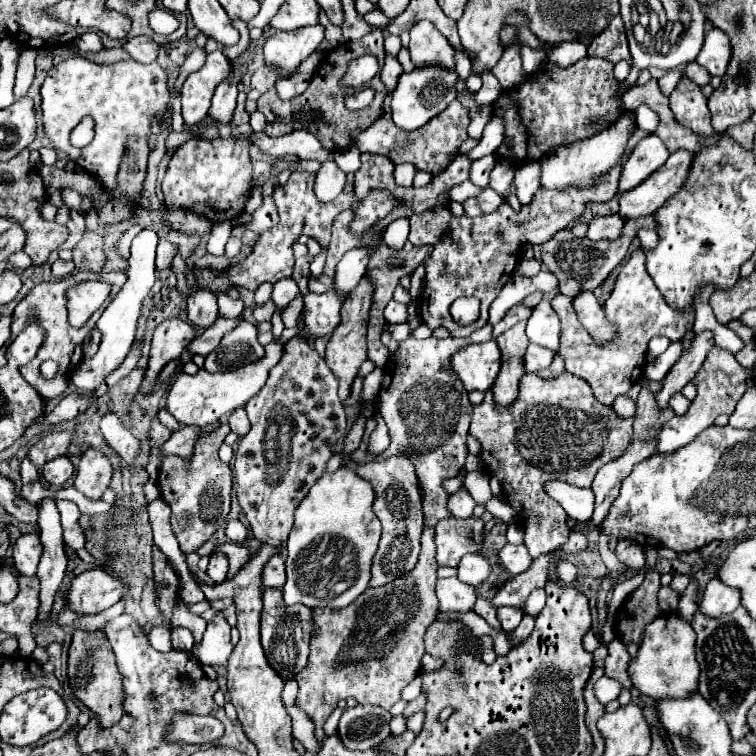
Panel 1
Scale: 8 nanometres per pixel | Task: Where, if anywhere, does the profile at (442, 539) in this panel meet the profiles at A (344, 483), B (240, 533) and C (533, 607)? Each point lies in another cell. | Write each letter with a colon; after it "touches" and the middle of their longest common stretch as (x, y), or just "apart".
A: apart
B: apart
C: apart

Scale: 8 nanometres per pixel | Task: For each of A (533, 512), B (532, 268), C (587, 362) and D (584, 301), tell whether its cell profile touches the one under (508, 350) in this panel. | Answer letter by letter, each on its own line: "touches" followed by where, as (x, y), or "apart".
A: touches (513, 402)
B: apart
C: apart
D: apart

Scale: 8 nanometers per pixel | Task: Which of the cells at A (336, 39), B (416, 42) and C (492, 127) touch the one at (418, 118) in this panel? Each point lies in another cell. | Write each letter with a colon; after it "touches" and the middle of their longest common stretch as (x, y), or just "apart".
A: apart
B: touches (436, 66)
C: apart

